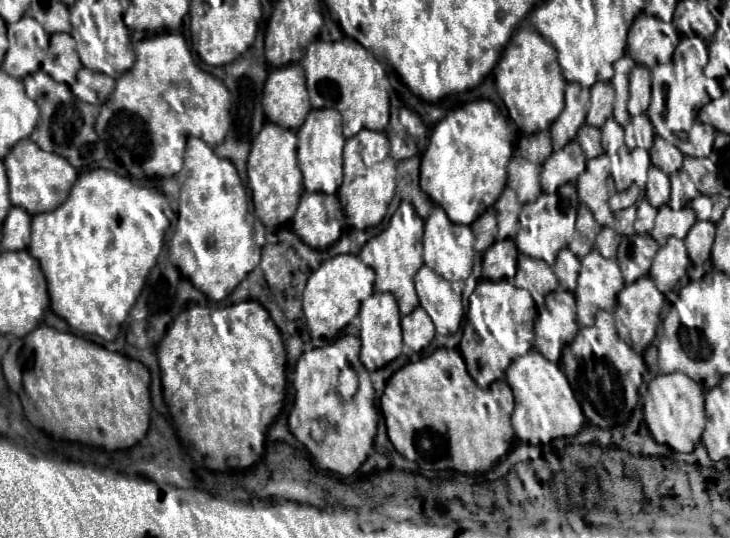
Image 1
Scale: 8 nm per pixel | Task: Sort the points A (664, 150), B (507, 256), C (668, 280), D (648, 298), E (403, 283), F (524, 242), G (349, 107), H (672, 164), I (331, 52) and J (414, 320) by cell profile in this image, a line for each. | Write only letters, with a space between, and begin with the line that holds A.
A H
B
C
D
E
F
G I
J

